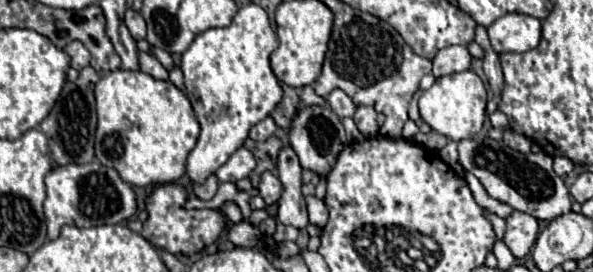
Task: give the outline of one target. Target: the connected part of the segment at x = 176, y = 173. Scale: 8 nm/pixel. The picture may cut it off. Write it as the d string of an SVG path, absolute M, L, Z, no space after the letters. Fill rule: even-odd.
M114 70L102 76L94 88L98 130L96 158L114 168L132 186L148 188L176 182L186 172L186 158L196 146L200 124L188 96L170 80L156 80L142 70Z

